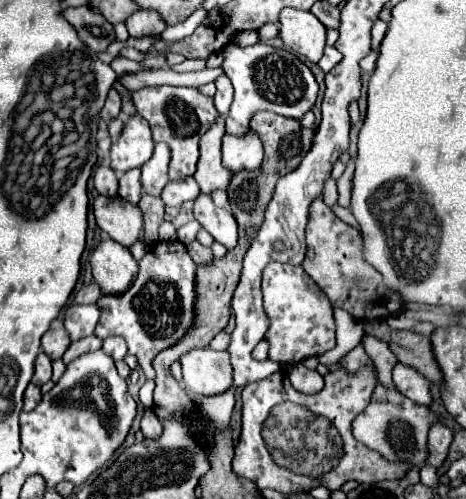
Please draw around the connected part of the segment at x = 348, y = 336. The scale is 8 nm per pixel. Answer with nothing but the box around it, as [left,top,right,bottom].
[317,308,365,366]

